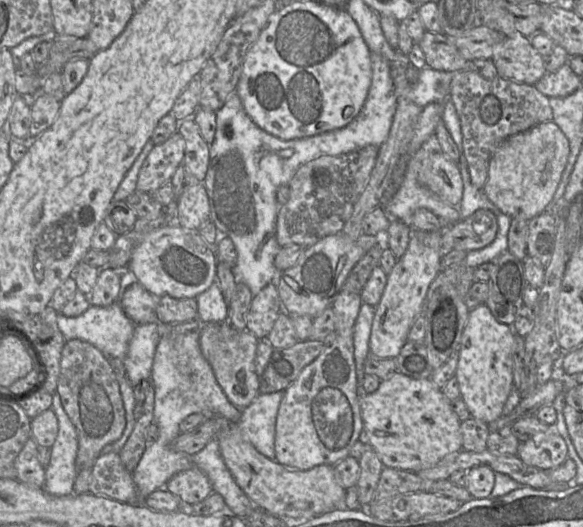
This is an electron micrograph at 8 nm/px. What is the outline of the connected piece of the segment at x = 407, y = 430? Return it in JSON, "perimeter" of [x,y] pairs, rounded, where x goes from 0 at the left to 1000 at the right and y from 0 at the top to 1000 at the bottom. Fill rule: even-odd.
{"perimeter":[[[678,706],[654,721],[648,738],[640,746],[619,746],[616,765],[623,797],[623,835],[643,854],[659,886],[715,898],[746,884],[767,863],[794,852],[791,799],[775,778],[774,761],[738,717],[708,719]]]}

